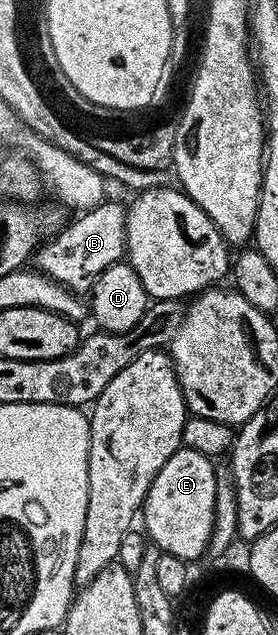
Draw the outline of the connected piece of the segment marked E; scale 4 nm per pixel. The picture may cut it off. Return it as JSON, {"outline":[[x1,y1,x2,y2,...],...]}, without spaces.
{"outline":[[181,449,173,453,173,457,169,457,169,461,165,461,165,465,157,473,143,501,141,523,143,519,142,526,145,528,146,538,158,545,160,552,176,555,188,561,194,561,194,559,199,561,204,558,214,527,215,466,216,464,208,456]]}

